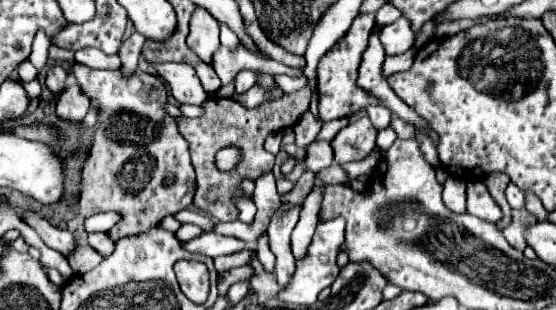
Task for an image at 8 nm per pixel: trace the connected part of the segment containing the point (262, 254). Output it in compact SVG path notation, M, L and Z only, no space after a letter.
M260 235L258 243L256 243L256 255L258 259L262 261L264 269L266 271L274 271L274 253L270 251L270 245L268 245L268 235Z

